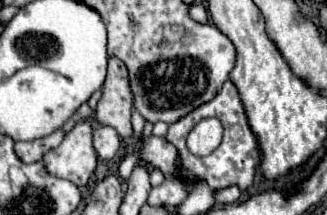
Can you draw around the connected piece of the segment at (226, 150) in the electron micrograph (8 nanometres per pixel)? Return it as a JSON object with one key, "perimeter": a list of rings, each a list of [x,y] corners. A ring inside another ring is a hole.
{"perimeter":[[[225,81],[223,89],[215,95],[215,99],[199,105],[197,109],[193,109],[191,113],[181,117],[179,121],[171,123],[165,139],[179,149],[179,165],[183,169],[183,177],[185,179],[205,179],[211,189],[239,185],[241,191],[245,191],[249,185],[253,185],[253,173],[261,165],[261,149],[259,149],[259,143],[257,143],[257,135],[253,133],[253,129],[247,123],[241,97],[239,97],[239,93],[237,93],[237,89],[231,81]],[[207,117],[217,117],[223,123],[223,141],[211,155],[197,157],[187,149],[185,139],[187,139],[189,131],[201,119],[207,119]]]}

